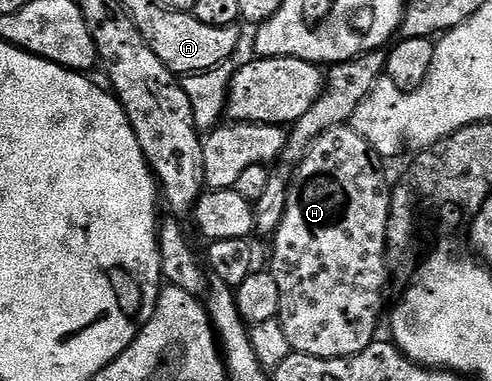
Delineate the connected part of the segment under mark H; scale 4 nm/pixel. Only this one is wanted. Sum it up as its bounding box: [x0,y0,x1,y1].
[271,125,391,359]

